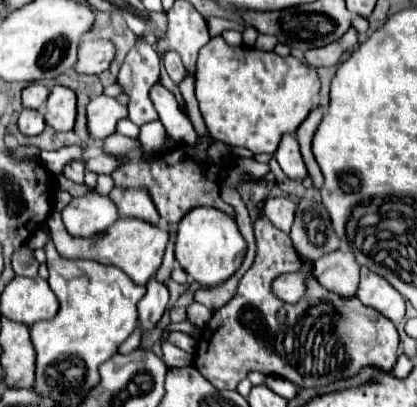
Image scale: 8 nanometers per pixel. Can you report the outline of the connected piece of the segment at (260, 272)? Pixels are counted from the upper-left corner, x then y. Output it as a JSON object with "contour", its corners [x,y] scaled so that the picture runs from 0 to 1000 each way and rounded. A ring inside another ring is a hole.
{"contour":[[[621,531],[607,550],[607,570],[616,585],[616,634],[607,654],[592,663],[592,673],[578,683],[568,722],[525,762],[511,767],[506,786],[487,806],[472,860],[468,860],[468,904],[482,914],[492,934],[501,934],[525,958],[564,958],[573,934],[592,929],[597,914],[631,914],[635,924],[674,924],[707,948],[722,953],[765,953],[803,934],[823,934],[837,924],[851,924],[866,914],[866,904],[890,899],[918,914],[938,914],[952,889],[952,845],[957,821],[938,786],[914,776],[909,767],[894,767],[894,757],[875,757],[866,737],[851,732],[823,732],[813,722],[789,717],[775,708],[755,678],[736,678],[731,688],[731,722],[717,742],[688,747],[669,737],[650,717],[650,693],[683,668],[717,668],[727,658],[727,639],[707,619],[693,575],[659,560],[640,531]],[[837,762],[851,762],[851,826],[832,816],[832,776]]]}

